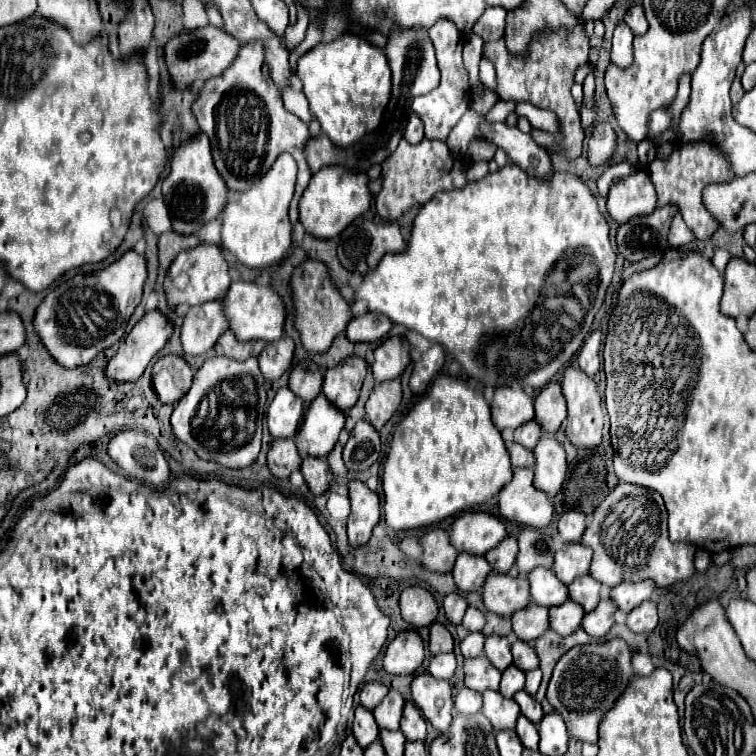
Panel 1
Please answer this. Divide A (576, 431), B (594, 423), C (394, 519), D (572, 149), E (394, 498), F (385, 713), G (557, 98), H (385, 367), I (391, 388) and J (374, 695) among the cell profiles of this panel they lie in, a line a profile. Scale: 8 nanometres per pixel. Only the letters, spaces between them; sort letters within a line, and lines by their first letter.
A B
C E
D G
F
H
I
J

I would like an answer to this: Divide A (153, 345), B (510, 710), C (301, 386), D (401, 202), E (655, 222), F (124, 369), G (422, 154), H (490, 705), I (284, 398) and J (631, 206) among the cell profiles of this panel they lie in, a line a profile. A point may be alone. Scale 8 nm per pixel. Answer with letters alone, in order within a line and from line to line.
A F
B H
C
D G
E
I
J

